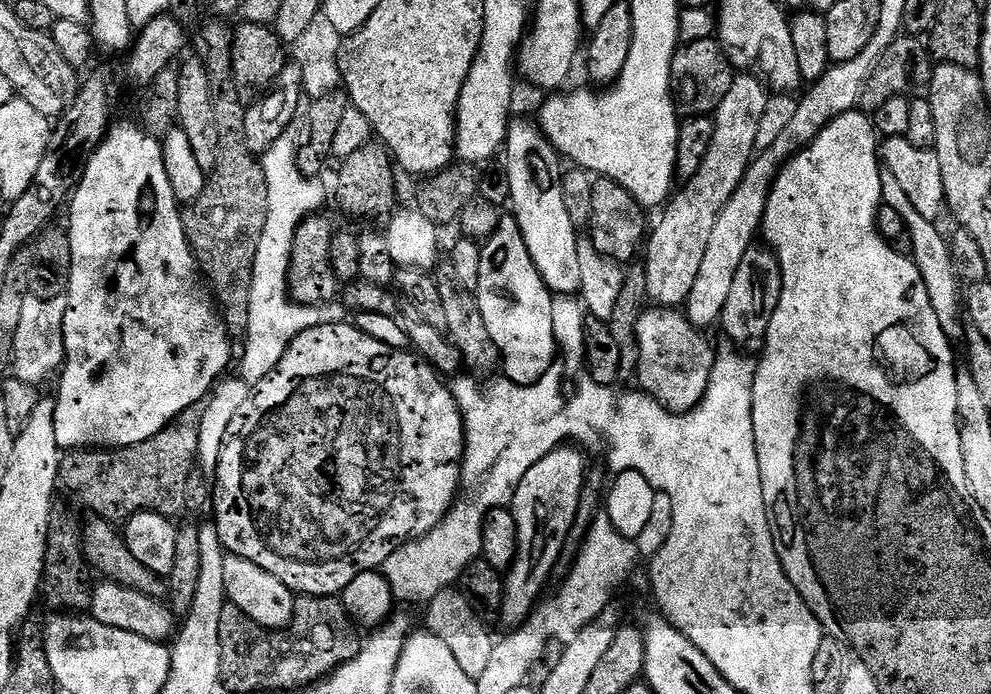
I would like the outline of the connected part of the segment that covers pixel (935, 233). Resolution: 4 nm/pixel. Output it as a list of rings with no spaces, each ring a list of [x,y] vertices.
[[[887,170],[880,174],[880,198],[883,203],[889,204],[898,214],[902,214],[902,222],[906,222],[906,230],[910,234],[910,259],[918,266],[918,274],[922,274],[922,282],[926,286],[926,294],[930,294],[930,306],[934,306],[934,314],[938,314],[938,322],[942,330],[948,335],[949,341],[956,342],[962,336],[962,323],[956,317],[956,299],[961,299],[962,285],[954,274],[952,265],[952,249],[946,236],[939,232],[933,221],[922,218],[914,206],[910,206],[910,198],[902,191],[898,178]]]

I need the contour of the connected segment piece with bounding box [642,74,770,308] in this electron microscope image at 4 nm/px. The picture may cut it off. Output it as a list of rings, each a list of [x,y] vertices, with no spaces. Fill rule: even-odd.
[[[733,75],[730,90],[726,90],[726,98],[722,98],[716,107],[710,146],[706,150],[706,158],[702,158],[702,166],[698,166],[698,170],[686,181],[684,189],[680,193],[677,191],[663,205],[664,213],[656,229],[653,232],[651,229],[647,237],[642,261],[646,272],[647,299],[653,305],[676,308],[687,301],[690,289],[694,286],[694,278],[702,266],[702,257],[706,254],[714,222],[718,222],[718,214],[722,214],[734,190],[738,190],[748,165],[754,159],[758,122],[762,122],[769,95],[769,89],[759,76]]]

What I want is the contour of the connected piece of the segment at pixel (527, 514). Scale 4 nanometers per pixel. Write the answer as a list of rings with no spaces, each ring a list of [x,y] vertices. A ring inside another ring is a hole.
[[[576,446],[555,448],[553,452],[546,454],[546,458],[542,458],[542,462],[530,466],[530,470],[526,470],[526,478],[522,478],[522,482],[518,482],[516,493],[510,505],[512,517],[516,520],[516,557],[511,568],[503,577],[502,620],[512,624],[510,626],[519,626],[532,615],[538,601],[541,599],[540,591],[543,590],[548,575],[551,574],[554,568],[557,569],[558,561],[564,550],[564,540],[567,538],[575,520],[575,514],[578,512],[579,496],[582,494],[586,477],[583,454],[585,455]]]

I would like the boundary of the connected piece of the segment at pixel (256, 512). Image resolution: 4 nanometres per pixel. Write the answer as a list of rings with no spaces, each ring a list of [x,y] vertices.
[[[325,322],[306,330],[302,334],[298,334],[288,343],[288,349],[282,354],[282,358],[278,362],[278,366],[271,372],[265,380],[259,381],[255,385],[254,391],[249,395],[246,402],[242,402],[242,406],[238,406],[238,414],[234,414],[234,422],[230,422],[230,430],[226,430],[226,438],[222,442],[222,454],[218,458],[218,466],[214,473],[214,506],[216,504],[216,517],[214,523],[216,525],[216,536],[220,543],[224,546],[225,553],[241,556],[250,562],[254,562],[254,566],[262,566],[262,570],[266,570],[270,574],[274,574],[274,578],[278,578],[292,589],[293,593],[303,594],[306,596],[331,596],[343,593],[346,586],[350,586],[350,582],[354,582],[354,578],[358,578],[360,572],[371,572],[379,569],[386,562],[386,558],[390,558],[390,554],[394,554],[403,544],[417,536],[425,536],[430,530],[434,530],[434,526],[438,526],[442,522],[442,518],[447,514],[448,509],[452,507],[460,489],[460,465],[464,458],[464,419],[460,417],[460,408],[456,405],[456,399],[452,397],[452,389],[447,383],[444,384],[442,376],[434,368],[431,367],[421,357],[412,350],[401,350],[399,348],[391,348],[384,345],[380,341],[367,336],[362,330],[356,328],[355,323],[348,324],[331,324]]]

